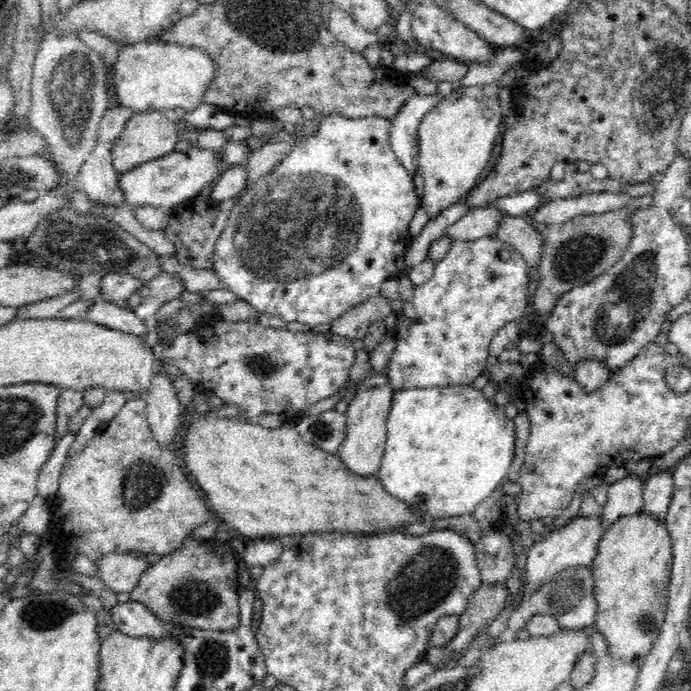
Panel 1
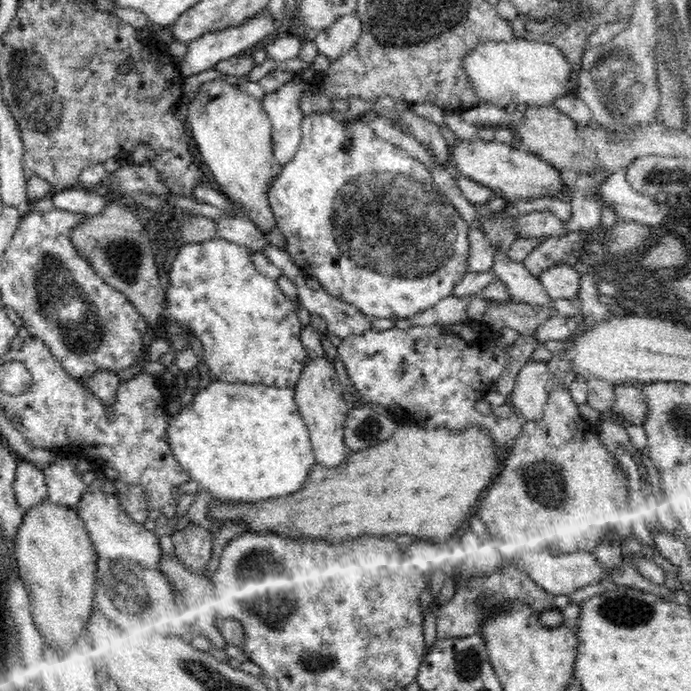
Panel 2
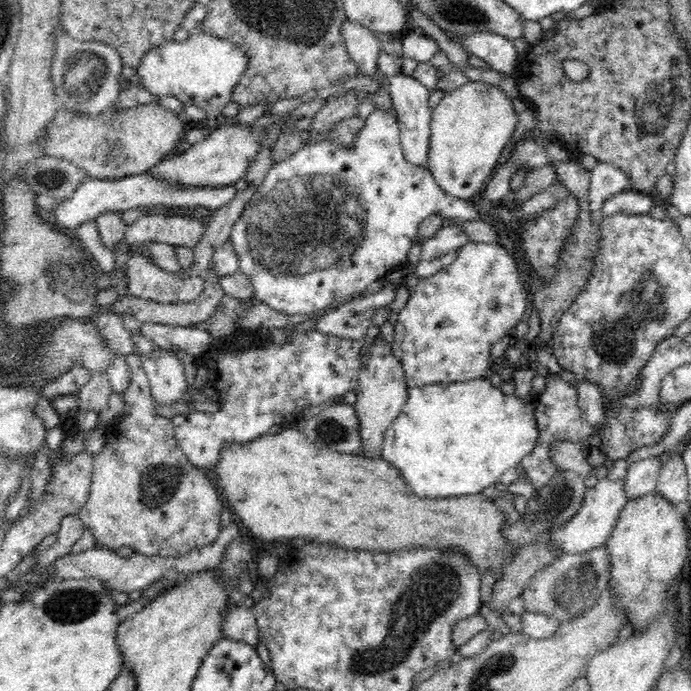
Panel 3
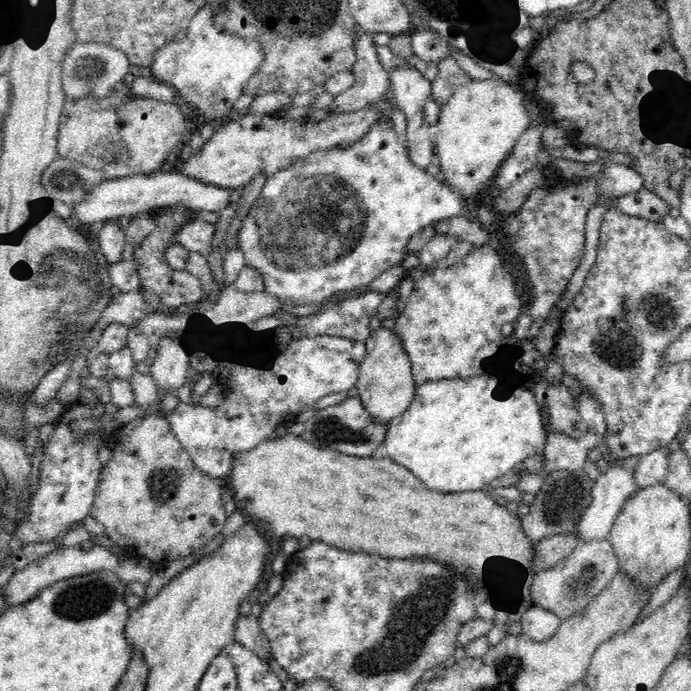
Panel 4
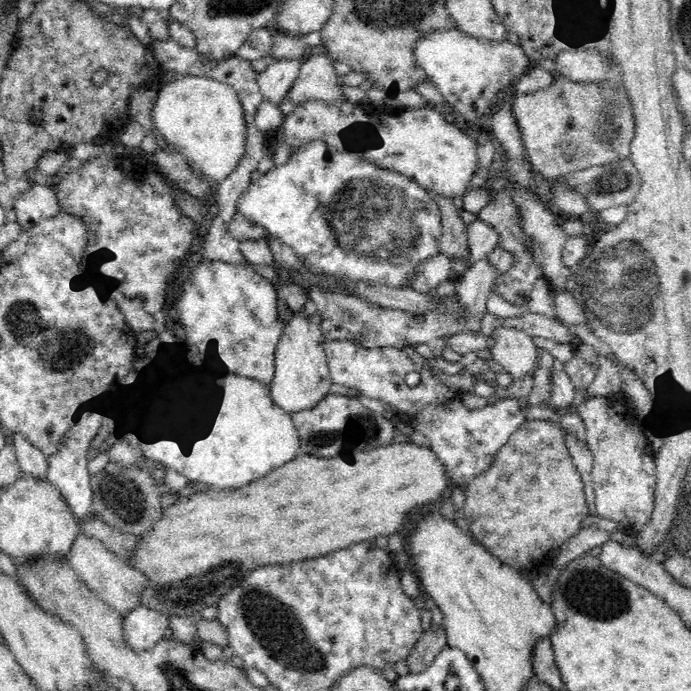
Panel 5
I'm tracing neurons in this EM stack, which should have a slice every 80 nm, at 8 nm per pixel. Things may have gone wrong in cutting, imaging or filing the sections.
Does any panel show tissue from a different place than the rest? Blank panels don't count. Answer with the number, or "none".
none

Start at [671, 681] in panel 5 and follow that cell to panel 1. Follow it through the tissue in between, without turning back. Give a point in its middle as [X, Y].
[25, 671]

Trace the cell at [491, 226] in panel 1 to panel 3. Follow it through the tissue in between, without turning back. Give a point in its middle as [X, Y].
[452, 237]

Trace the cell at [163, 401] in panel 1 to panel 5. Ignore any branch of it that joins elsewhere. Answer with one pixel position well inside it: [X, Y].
[513, 349]

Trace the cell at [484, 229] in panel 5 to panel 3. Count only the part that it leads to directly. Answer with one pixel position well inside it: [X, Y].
[159, 227]

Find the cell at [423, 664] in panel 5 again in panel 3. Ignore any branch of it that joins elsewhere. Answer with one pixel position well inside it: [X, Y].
[240, 625]

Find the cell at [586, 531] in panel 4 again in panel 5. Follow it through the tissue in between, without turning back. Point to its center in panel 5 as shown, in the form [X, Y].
[67, 469]

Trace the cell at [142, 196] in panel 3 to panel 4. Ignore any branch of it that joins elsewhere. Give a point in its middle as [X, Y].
[136, 195]

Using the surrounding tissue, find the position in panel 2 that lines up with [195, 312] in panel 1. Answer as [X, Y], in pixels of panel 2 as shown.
[500, 311]

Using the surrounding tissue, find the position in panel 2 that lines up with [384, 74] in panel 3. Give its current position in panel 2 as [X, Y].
[311, 73]

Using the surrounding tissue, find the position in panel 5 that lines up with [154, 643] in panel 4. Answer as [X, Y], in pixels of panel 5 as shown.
[536, 643]

